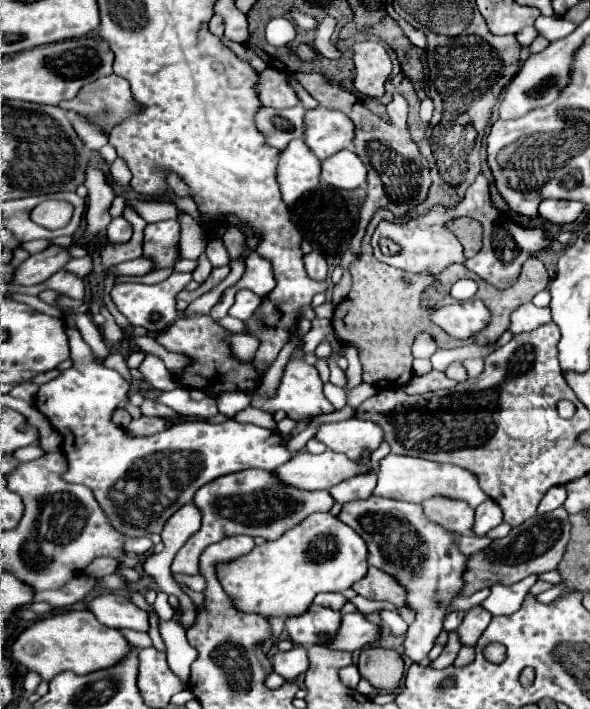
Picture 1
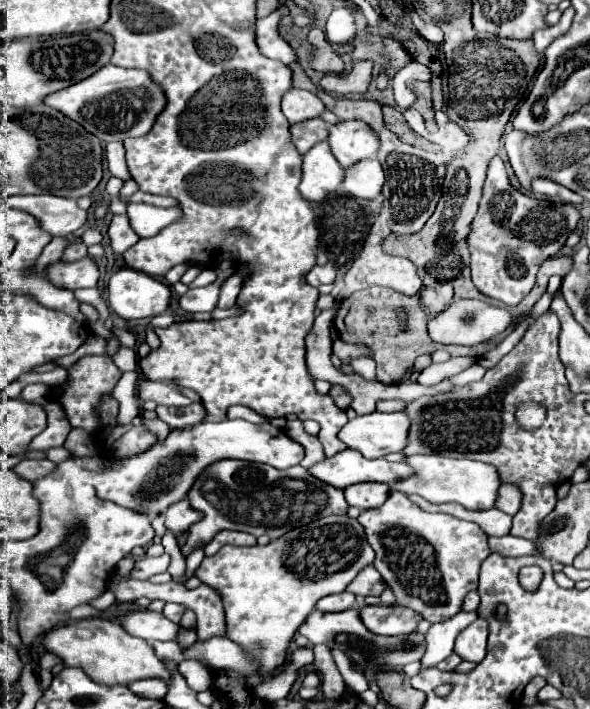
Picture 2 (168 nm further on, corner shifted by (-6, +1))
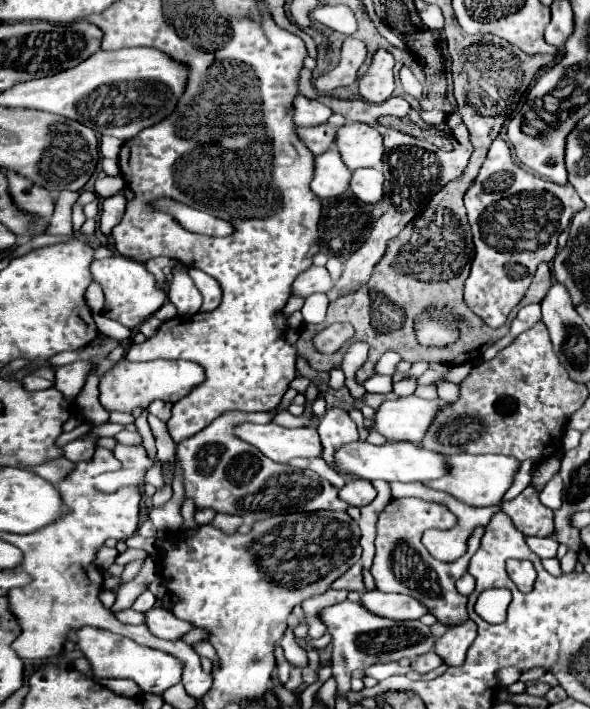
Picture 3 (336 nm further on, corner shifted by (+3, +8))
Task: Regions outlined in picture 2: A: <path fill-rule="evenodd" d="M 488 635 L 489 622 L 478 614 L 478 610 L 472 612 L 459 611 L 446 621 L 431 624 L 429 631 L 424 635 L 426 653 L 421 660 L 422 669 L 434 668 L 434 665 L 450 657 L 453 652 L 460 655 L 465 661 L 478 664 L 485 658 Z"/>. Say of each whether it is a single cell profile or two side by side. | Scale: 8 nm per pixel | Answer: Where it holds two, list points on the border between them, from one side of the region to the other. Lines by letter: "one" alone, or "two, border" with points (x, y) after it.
A: two, border (479, 615), (458, 633), (453, 645), (454, 651)

